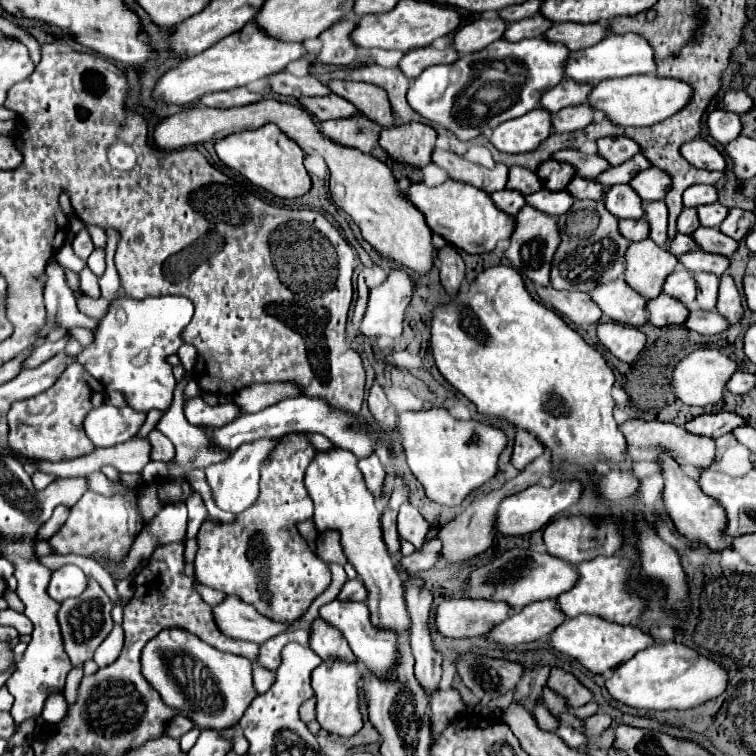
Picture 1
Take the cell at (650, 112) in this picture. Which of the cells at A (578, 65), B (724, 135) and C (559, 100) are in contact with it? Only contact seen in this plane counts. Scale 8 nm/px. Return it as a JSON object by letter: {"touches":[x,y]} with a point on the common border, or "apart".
{"A":{"touches":[624,76]},"B":"apart","C":{"touches":[589,93]}}

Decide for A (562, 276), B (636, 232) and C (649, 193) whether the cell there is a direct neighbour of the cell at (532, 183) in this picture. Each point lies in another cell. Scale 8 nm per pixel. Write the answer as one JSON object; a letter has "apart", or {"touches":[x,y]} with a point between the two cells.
{"A":"apart","B":"apart","C":"apart"}

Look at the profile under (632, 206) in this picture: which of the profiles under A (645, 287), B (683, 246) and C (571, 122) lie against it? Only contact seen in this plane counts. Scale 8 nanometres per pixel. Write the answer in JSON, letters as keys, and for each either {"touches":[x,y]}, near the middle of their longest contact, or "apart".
{"A":"apart","B":"apart","C":"apart"}

